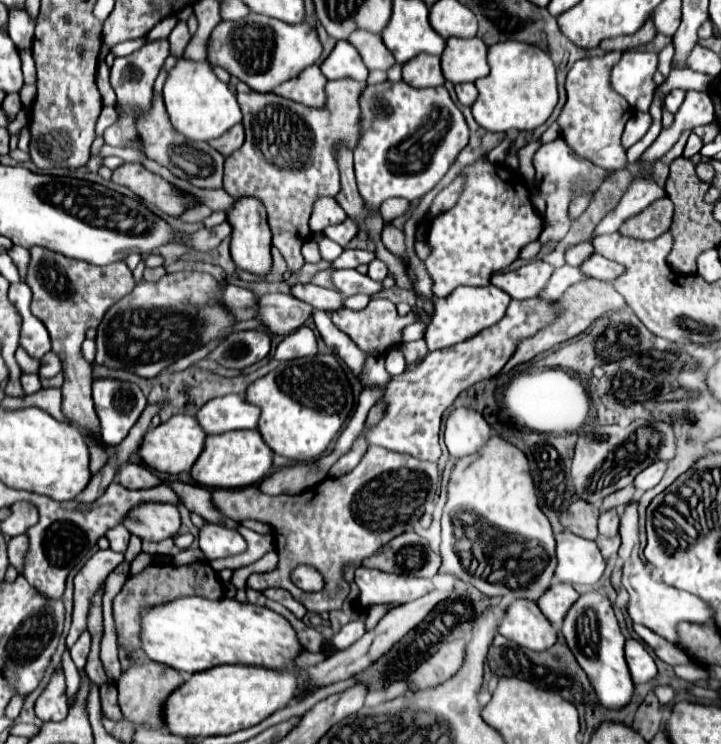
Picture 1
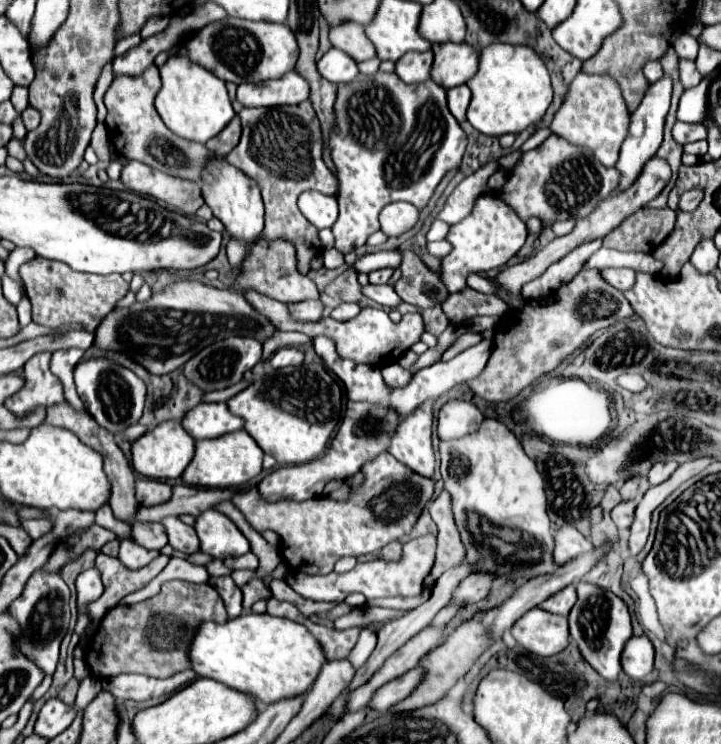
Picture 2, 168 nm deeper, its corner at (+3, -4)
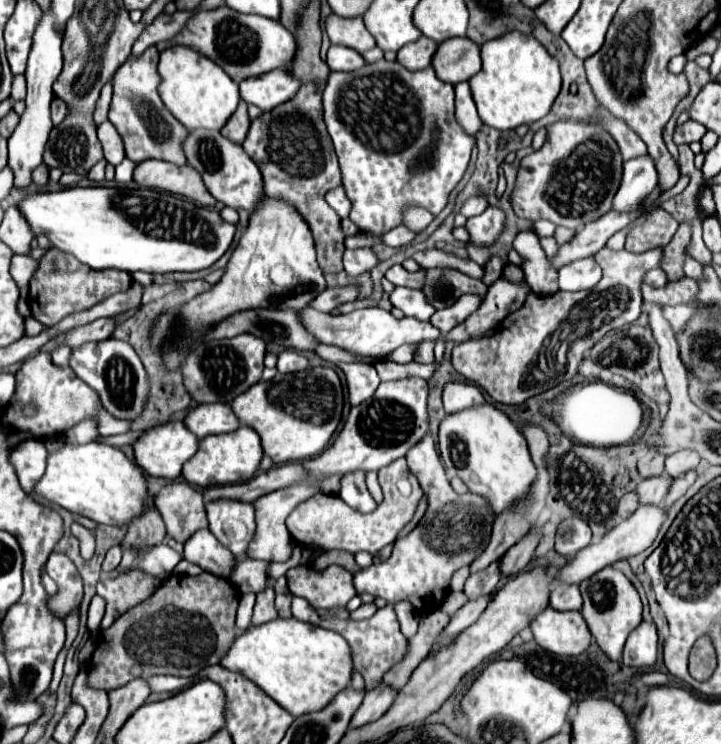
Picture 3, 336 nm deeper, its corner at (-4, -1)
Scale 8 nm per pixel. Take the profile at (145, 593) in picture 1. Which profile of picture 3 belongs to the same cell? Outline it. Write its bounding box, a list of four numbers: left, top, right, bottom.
[87,574,239,692]

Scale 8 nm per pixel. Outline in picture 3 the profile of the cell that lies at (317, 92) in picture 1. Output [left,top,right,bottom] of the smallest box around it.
[239,70,301,112]

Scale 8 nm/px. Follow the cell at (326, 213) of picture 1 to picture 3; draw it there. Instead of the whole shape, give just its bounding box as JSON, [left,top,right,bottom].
[325,186,351,218]

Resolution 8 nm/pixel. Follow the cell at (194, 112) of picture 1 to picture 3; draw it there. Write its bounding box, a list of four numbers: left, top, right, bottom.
[157,46,239,130]

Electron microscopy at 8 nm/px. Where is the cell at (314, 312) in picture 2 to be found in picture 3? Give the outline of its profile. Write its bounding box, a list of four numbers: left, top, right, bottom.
[311,284,359,312]

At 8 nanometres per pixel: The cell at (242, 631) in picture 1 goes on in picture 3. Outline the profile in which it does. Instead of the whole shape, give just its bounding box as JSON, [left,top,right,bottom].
[221,618,353,716]

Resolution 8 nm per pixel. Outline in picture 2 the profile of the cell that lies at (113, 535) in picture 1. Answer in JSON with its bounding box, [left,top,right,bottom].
[118,539,158,569]

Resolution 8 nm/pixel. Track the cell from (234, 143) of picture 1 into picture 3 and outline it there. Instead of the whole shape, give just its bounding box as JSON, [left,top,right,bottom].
[221,102,251,144]

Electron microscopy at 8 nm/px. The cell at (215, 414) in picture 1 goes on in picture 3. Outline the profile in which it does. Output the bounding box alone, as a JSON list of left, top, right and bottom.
[183,404,239,438]

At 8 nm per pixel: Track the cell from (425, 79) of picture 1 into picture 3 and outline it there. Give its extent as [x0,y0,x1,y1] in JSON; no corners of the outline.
[397,36,437,70]

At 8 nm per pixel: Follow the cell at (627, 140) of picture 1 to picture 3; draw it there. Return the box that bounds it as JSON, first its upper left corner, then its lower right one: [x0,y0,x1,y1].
[613,156,657,212]

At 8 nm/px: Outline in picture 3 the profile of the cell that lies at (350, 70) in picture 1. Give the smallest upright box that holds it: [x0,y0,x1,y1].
[327,46,365,72]

